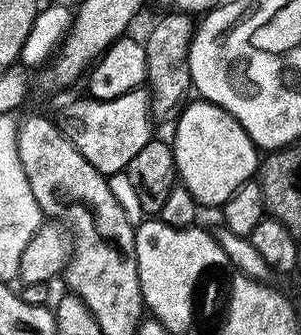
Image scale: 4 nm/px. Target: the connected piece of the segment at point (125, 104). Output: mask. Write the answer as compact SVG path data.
M139 88L131 95L123 95L123 99L114 101L94 101L84 99L77 101L65 113L63 128L65 137L75 143L75 147L104 177L111 178L116 173L128 170L131 159L143 151L155 140L153 121L155 110L150 94L144 88Z

